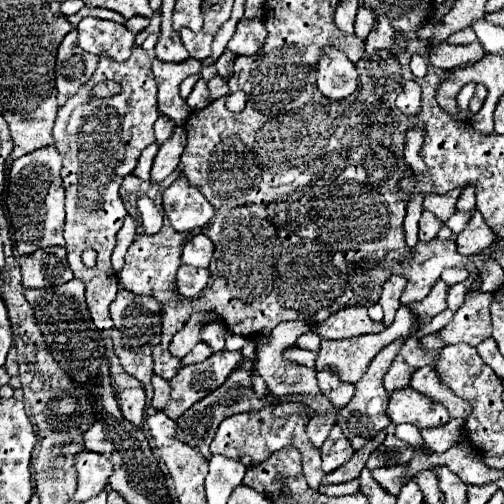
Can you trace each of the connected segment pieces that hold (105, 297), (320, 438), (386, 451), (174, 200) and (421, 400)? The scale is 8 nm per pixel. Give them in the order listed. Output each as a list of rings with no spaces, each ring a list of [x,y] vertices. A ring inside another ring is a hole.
[[[138,44],[132,46],[132,56],[124,62],[116,62],[116,60],[108,60],[108,56],[100,56],[100,62],[98,62],[98,68],[96,68],[92,80],[88,80],[80,88],[80,92],[76,96],[72,96],[58,110],[56,124],[52,130],[54,132],[54,146],[58,148],[58,152],[64,158],[64,166],[62,166],[62,180],[64,180],[64,190],[66,190],[64,240],[66,240],[68,264],[70,264],[70,270],[74,272],[74,278],[78,278],[86,284],[86,304],[88,304],[90,316],[92,316],[98,330],[112,328],[112,318],[110,318],[108,306],[112,304],[112,300],[116,298],[116,292],[118,292],[118,278],[110,266],[110,256],[112,256],[112,250],[116,244],[116,234],[122,228],[122,222],[126,218],[126,208],[124,208],[124,202],[120,198],[118,188],[120,188],[122,178],[126,174],[132,174],[132,170],[136,168],[140,152],[150,142],[156,142],[154,122],[158,120],[160,112],[158,112],[158,104],[156,104],[156,82],[154,82],[152,70],[150,70],[152,60],[154,60],[154,52],[144,50]],[[106,80],[114,80],[120,86],[120,92],[114,96],[106,96],[106,98],[92,96],[94,86],[100,82],[106,82]],[[86,248],[92,248],[96,252],[96,266],[94,268],[86,268],[82,262],[82,252]]]
[[[316,416],[310,420],[306,432],[308,432],[308,438],[312,440],[312,446],[320,448],[324,444],[324,440],[328,438],[328,432],[330,428],[334,426],[334,416]]]
[[[394,424],[388,426],[388,436],[386,440],[370,454],[366,466],[368,468],[378,468],[378,466],[398,466],[398,464],[406,464],[412,454],[414,454],[414,448],[404,442],[404,440],[398,440],[392,436],[392,430],[394,430]]]
[[[180,172],[178,180],[163,193],[162,208],[176,232],[190,232],[202,228],[214,214],[212,204],[198,188],[188,184],[188,178]]]
[[[402,388],[390,394],[388,402],[388,416],[394,424],[414,424],[418,428],[428,428],[428,426],[442,426],[450,420],[448,410],[426,398],[424,394],[416,392],[414,388]]]

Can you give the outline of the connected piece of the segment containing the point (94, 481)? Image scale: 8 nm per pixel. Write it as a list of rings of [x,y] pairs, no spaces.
[[[78,452],[74,460],[74,468],[78,472],[78,488],[76,502],[84,502],[90,496],[96,496],[102,488],[106,488],[108,476],[112,474],[112,462],[96,452]]]

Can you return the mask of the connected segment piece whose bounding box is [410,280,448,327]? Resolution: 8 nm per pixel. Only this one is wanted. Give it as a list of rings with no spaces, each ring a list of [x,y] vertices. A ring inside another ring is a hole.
[[[438,280],[436,286],[432,288],[430,296],[426,296],[422,302],[410,306],[416,312],[418,322],[421,322],[421,327],[428,324],[442,310],[448,308],[446,306],[446,292],[448,292],[448,286],[442,280]]]

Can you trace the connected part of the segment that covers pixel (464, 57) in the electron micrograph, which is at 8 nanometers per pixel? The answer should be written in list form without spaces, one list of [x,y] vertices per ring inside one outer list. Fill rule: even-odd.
[[[446,42],[432,44],[430,46],[430,64],[436,68],[456,68],[456,66],[466,66],[470,62],[480,60],[482,46],[478,42],[472,42],[468,46],[450,46]]]

